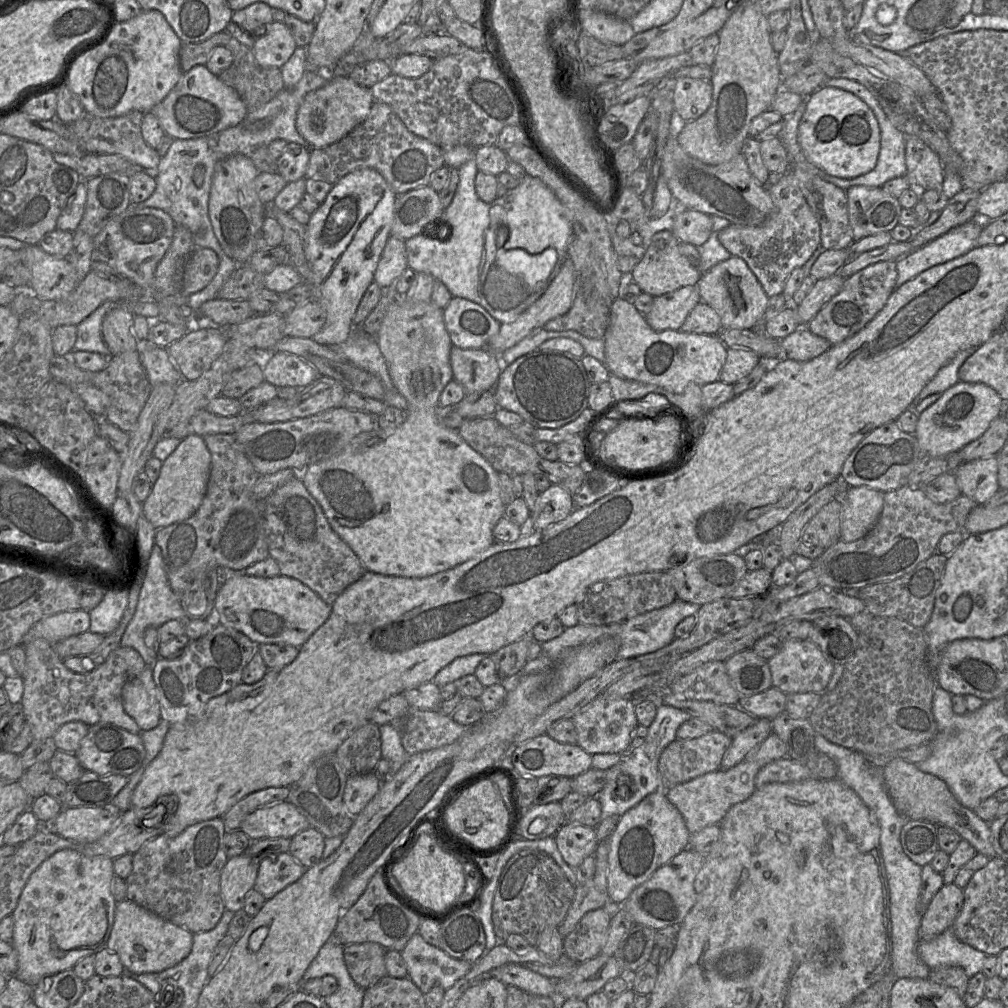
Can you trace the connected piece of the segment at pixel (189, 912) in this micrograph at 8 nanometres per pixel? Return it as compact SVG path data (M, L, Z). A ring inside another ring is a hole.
M217 817L191 825L174 838L161 834L146 841L133 854L133 869L125 879L126 900L191 933L213 929L225 910L220 879L229 859L224 844L226 833L222 818Z

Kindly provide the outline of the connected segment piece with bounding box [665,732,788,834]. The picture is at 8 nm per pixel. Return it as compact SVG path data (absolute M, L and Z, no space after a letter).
M772 732L742 762L728 770L717 770L678 784L666 792L668 800L682 814L685 824L694 834L706 826L719 824L728 810L735 804L748 799L756 790L755 776L766 764L788 756L787 745Z

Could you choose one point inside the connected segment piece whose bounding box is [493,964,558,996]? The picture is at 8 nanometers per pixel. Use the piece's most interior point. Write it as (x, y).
(521, 977)

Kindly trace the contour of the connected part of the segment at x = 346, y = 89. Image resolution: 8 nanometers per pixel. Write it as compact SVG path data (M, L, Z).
M333 76L324 86L305 95L297 111L296 129L310 149L327 147L361 124L374 101L370 88L358 85L349 76Z

